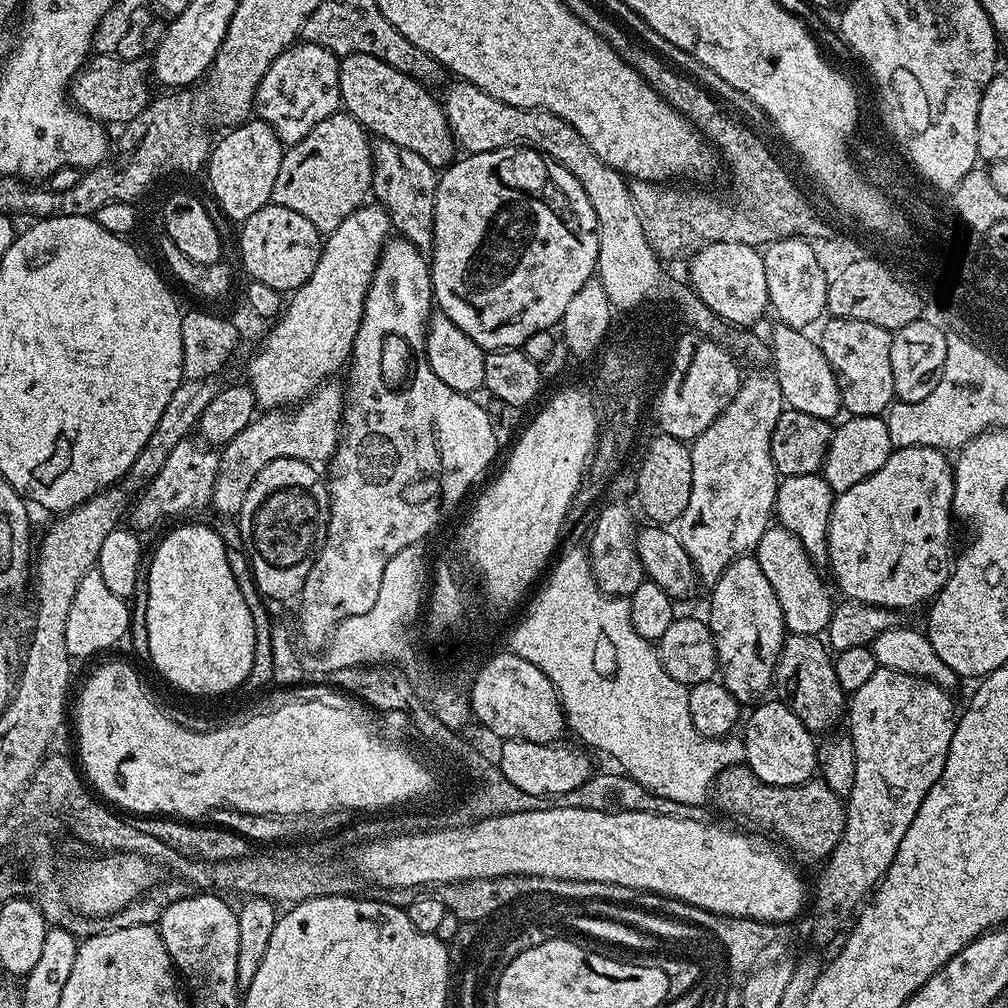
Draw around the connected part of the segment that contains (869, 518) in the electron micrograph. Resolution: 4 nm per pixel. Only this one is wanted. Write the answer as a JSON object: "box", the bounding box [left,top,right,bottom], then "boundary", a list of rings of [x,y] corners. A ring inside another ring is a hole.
{"box":[827,448,954,610],"boundary":[[[898,448],[892,451],[890,458],[886,458],[886,466],[870,478],[858,482],[858,486],[850,486],[850,490],[839,493],[832,501],[832,512],[828,515],[828,563],[827,567],[832,568],[832,576],[836,579],[838,587],[844,591],[843,595],[850,600],[856,600],[859,604],[869,604],[879,608],[890,608],[893,610],[905,610],[912,608],[915,604],[927,605],[935,597],[936,593],[943,588],[948,581],[950,571],[950,560],[948,564],[948,539],[952,536],[952,499],[954,498],[954,464],[951,459],[947,460],[945,453],[939,448]]]}

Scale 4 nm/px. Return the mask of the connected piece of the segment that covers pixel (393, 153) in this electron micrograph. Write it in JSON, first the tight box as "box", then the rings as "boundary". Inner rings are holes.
{"box":[371,139,437,253],"boundary":[[[377,139],[373,143],[372,159],[374,171],[371,195],[375,203],[387,210],[399,239],[410,242],[419,252],[431,253],[434,242],[437,169],[432,168],[426,158],[414,154],[414,150],[406,150],[406,146],[394,146],[394,142],[389,140]]]}

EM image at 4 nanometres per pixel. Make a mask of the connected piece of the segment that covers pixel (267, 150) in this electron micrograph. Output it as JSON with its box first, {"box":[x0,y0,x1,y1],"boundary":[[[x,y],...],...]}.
{"box":[206,118,285,222],"boundary":[[[249,118],[243,124],[235,125],[231,129],[229,136],[218,139],[211,145],[211,152],[206,165],[206,175],[208,174],[208,184],[212,187],[212,196],[216,199],[216,204],[236,222],[242,222],[250,218],[250,214],[258,214],[262,206],[270,203],[274,194],[274,181],[278,179],[278,166],[282,166],[285,145],[281,144],[278,134],[269,126],[265,120],[259,118]]]}

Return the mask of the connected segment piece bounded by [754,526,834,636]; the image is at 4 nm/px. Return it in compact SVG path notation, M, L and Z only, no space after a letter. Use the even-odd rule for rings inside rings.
M770 526L759 539L754 555L767 582L774 589L782 609L785 629L795 636L821 635L832 617L834 602L830 600L830 594L817 573L817 567L806 554L805 547L797 536L782 527Z

